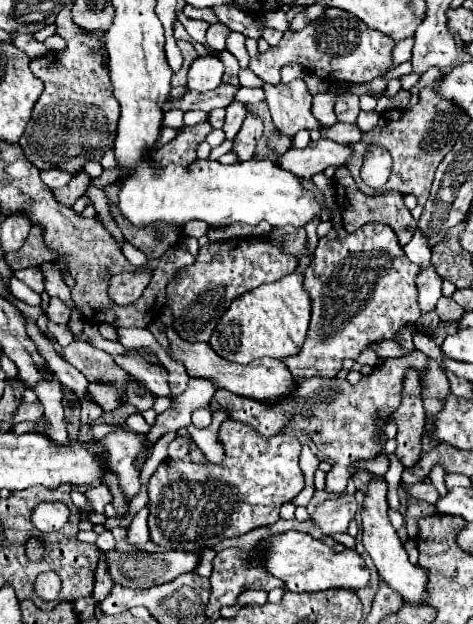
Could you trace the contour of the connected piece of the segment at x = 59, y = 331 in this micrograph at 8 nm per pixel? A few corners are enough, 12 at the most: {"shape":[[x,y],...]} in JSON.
{"shape":[[48,323],[48,331],[62,347],[68,345],[68,335],[73,335],[66,325]]}

